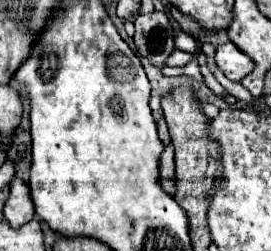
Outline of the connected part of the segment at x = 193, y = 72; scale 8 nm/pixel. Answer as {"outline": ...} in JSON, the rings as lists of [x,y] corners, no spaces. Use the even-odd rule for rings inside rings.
{"outline":[[[194,55],[194,59],[192,59],[188,65],[184,65],[184,67],[162,67],[162,75],[188,75],[188,77],[194,79],[194,81],[202,81],[196,55]]]}

